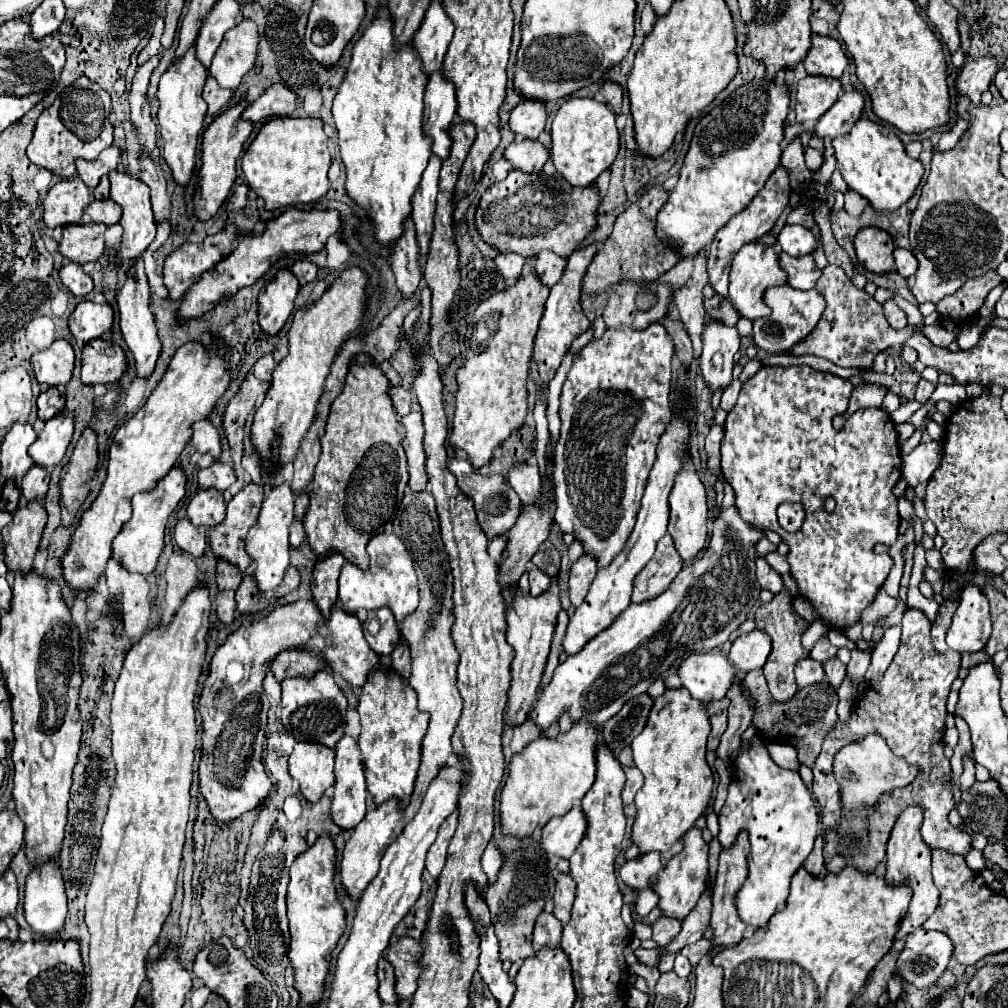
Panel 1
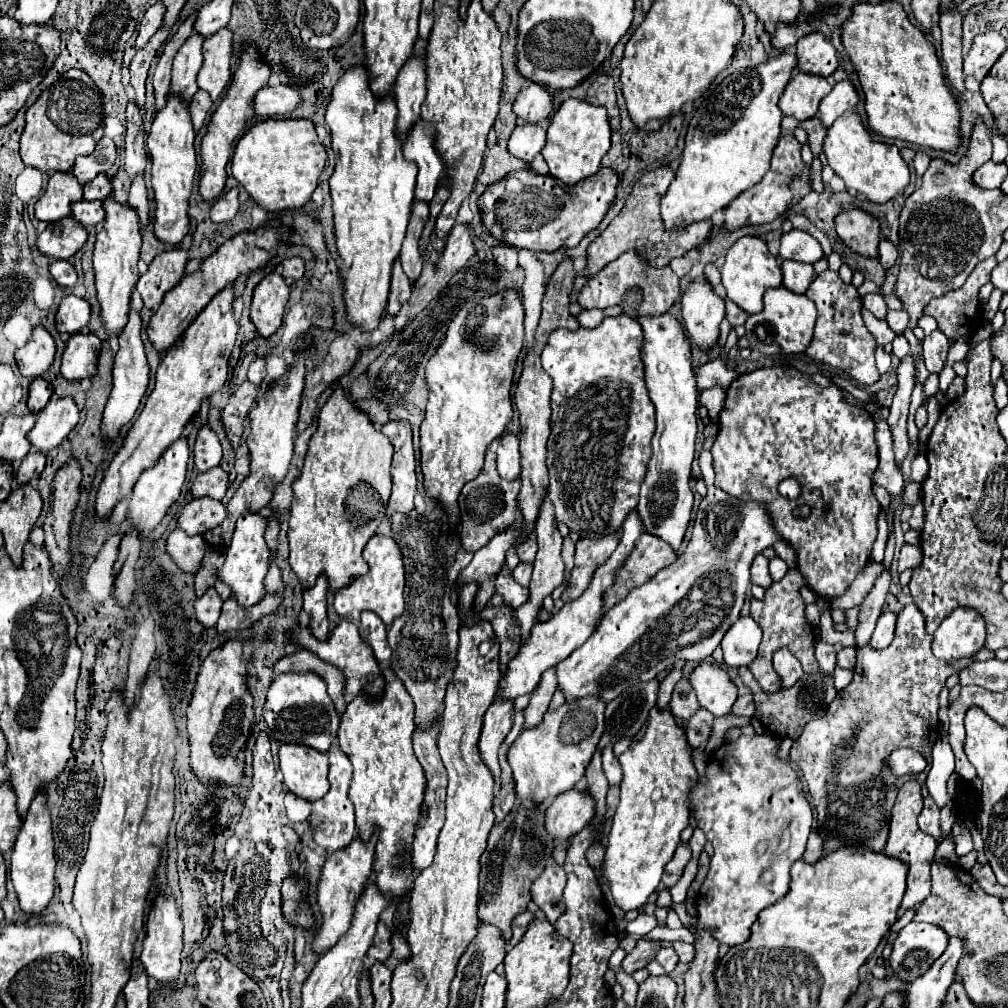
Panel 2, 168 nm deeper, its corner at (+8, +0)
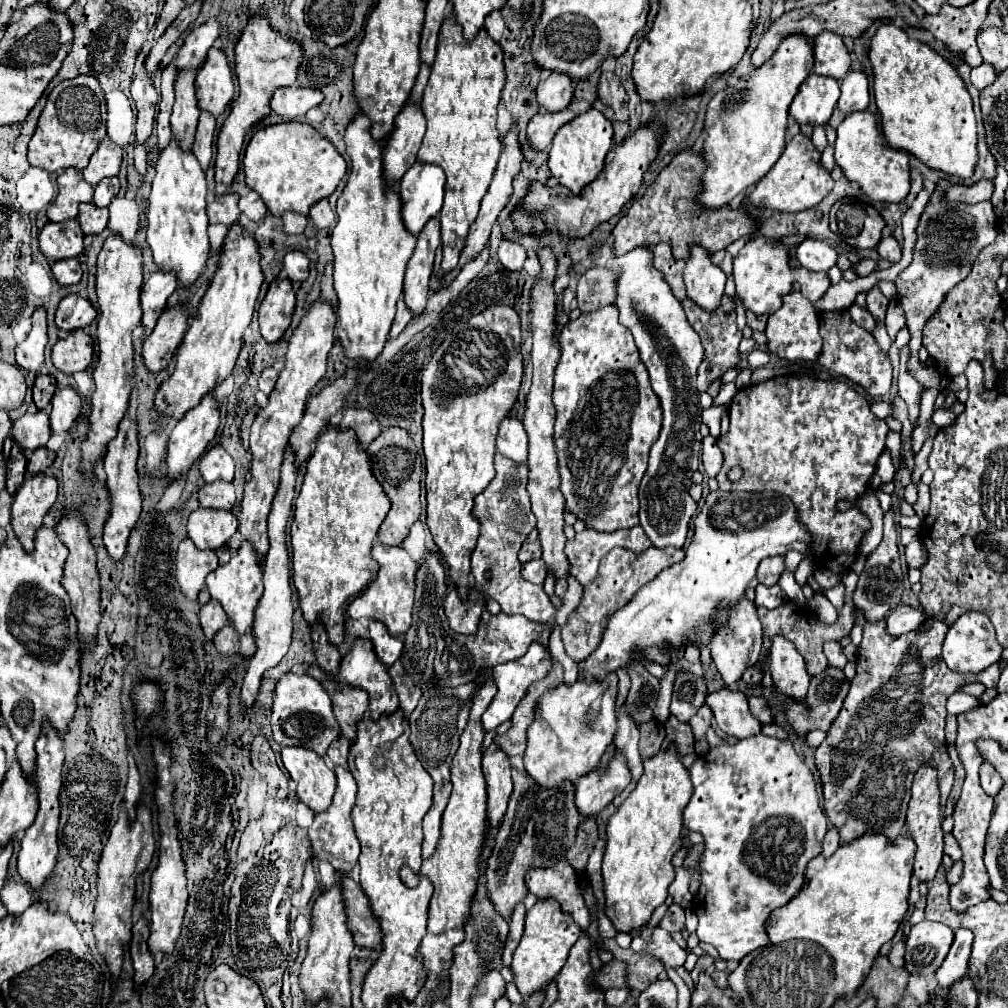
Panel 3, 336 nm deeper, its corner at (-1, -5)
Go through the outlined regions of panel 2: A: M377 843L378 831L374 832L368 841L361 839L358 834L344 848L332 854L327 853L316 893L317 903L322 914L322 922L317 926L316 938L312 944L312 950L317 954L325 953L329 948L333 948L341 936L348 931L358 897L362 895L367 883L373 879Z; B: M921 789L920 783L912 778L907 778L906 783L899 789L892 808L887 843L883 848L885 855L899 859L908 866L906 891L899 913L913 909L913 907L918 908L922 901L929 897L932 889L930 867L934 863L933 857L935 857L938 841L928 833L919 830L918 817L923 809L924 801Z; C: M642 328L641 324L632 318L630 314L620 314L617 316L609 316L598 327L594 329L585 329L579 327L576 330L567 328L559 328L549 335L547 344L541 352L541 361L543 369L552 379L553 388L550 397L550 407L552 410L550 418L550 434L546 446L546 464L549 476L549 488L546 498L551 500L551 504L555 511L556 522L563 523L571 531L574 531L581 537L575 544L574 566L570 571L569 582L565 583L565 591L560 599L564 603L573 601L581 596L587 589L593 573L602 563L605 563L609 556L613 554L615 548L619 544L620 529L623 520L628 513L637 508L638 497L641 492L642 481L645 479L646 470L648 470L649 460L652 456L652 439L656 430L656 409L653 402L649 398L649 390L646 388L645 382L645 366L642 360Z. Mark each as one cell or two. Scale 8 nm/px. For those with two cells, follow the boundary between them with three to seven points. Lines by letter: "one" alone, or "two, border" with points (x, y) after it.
A: one
B: one
C: two, border (618, 533), (615, 531), (595, 539), (581, 538)

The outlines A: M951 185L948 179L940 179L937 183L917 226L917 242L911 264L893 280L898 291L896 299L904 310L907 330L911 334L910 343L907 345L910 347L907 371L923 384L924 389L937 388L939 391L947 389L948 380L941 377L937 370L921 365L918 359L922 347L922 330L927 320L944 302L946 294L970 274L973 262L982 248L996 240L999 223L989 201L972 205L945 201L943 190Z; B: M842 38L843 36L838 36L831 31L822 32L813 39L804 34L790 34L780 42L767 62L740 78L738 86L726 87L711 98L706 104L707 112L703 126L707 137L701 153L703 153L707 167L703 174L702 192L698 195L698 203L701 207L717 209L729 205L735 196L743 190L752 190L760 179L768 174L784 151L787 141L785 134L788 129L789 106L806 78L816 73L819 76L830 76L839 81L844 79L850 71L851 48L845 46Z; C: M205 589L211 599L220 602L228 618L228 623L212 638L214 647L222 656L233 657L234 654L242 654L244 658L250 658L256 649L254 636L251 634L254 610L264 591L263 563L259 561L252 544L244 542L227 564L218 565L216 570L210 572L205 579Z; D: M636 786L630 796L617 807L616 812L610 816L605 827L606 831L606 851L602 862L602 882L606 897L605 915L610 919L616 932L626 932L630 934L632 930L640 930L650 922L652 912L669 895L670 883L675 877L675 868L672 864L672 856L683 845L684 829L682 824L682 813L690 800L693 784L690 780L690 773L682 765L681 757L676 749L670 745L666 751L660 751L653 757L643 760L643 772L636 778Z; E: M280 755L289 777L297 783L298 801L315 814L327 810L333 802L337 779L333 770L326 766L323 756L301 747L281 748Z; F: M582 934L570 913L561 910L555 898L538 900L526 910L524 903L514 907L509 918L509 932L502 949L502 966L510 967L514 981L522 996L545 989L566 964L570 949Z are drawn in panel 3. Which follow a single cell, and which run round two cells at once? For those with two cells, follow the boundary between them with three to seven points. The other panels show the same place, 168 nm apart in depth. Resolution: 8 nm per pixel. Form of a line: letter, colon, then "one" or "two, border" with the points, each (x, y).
A: one
B: two, border (813, 39), (813, 56), (813, 72)
C: two, border (228, 623), (238, 633), (250, 633)
D: one
E: one
F: two, border (527, 910), (524, 916), (523, 932), (513, 950), (509, 966)

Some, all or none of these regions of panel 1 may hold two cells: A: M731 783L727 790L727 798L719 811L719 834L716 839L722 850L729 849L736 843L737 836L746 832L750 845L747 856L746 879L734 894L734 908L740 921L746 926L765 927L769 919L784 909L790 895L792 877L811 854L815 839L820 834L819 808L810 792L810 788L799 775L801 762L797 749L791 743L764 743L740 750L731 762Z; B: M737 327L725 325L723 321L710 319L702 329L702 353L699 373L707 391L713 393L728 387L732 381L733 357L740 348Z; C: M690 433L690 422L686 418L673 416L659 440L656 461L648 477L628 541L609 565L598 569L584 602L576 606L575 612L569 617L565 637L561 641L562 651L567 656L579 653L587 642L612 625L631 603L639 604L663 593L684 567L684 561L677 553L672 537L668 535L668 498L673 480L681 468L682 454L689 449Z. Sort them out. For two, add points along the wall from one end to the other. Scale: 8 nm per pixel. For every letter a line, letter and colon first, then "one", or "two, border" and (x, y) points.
A: two, border (766, 743), (765, 747), (770, 758), (776, 764), (798, 772)
B: one
C: two, border (667, 534), (656, 543), (652, 557), (632, 580), (630, 595), (632, 602)

